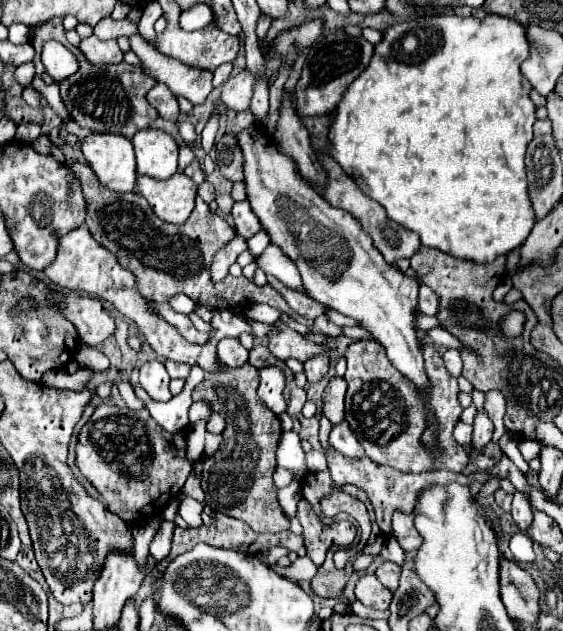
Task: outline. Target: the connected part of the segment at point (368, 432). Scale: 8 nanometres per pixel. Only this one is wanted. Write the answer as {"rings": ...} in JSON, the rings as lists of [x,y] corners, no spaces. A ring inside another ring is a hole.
{"rings":[[[358,340],[352,342],[346,350],[348,358],[348,370],[346,370],[346,420],[352,426],[352,430],[358,436],[358,442],[362,444],[368,458],[372,458],[378,464],[392,466],[400,472],[438,472],[438,470],[452,470],[462,472],[468,464],[468,456],[464,454],[462,446],[454,442],[452,428],[454,422],[458,422],[462,414],[462,406],[458,402],[458,382],[452,378],[442,362],[442,356],[432,344],[422,344],[422,356],[424,366],[428,374],[430,388],[426,390],[426,396],[422,396],[422,390],[416,388],[414,382],[404,378],[388,360],[386,350],[374,342],[374,340]],[[430,412],[436,418],[438,430],[438,448],[432,452],[422,444],[422,434],[426,430]]]}

